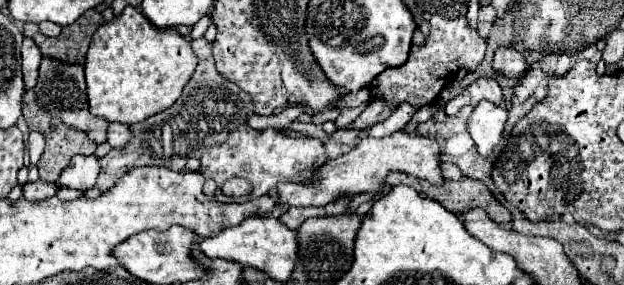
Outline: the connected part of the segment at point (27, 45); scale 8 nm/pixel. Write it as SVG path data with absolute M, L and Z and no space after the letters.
M24 38L24 44L22 44L22 74L24 74L26 88L34 88L40 60L42 60L42 54L40 54L40 48L36 46L36 42L32 38Z

